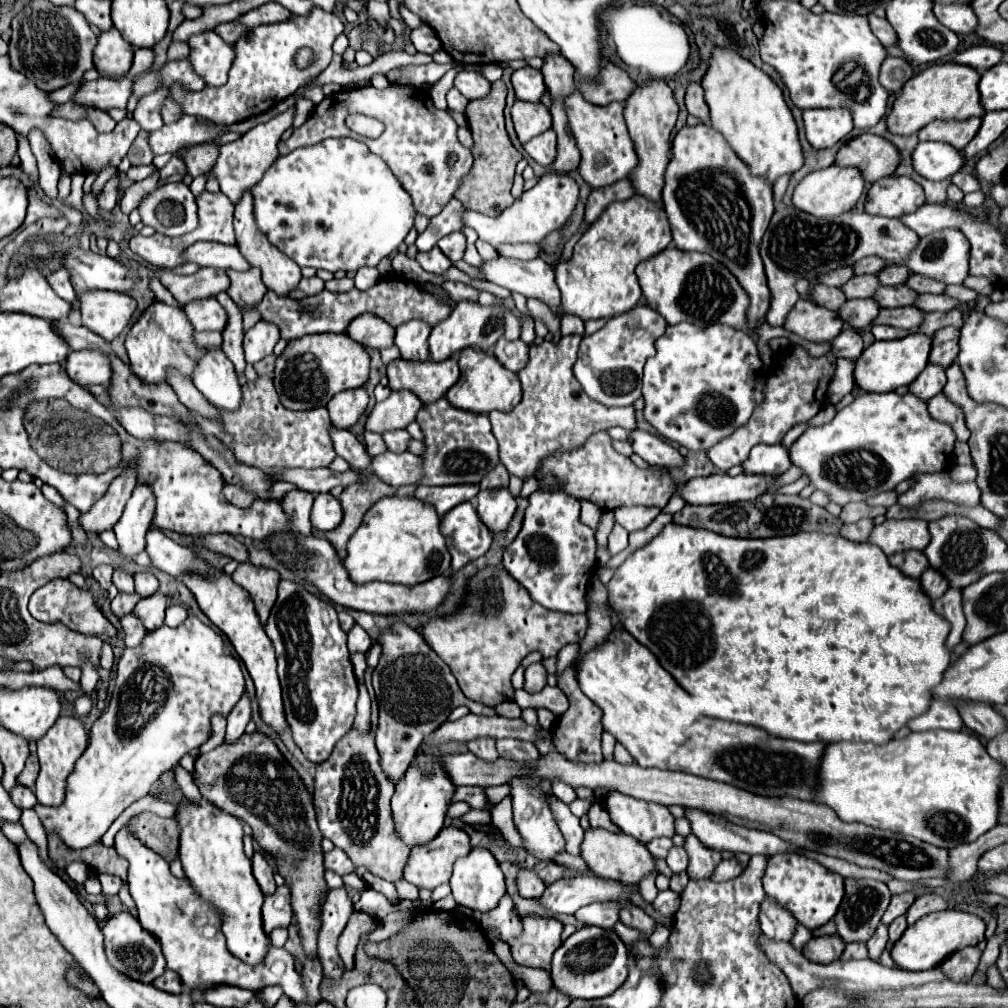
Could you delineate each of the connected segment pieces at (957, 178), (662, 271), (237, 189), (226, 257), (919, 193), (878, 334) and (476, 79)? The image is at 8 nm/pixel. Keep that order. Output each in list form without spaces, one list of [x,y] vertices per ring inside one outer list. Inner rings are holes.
[[[962,170],[952,176],[952,182],[954,182],[964,194],[974,192],[974,190],[980,190],[980,180],[978,180],[974,174],[968,174],[968,172],[962,172]]]
[[[664,248],[656,256],[644,260],[642,264],[636,266],[636,276],[640,280],[640,288],[644,292],[646,304],[660,312],[668,324],[678,324],[678,322],[690,322],[690,324],[728,324],[732,328],[740,328],[742,332],[748,332],[748,294],[736,280],[736,276],[724,268],[718,260],[708,256],[706,252],[684,252],[678,248]]]
[[[296,106],[288,108],[286,112],[274,116],[272,120],[254,126],[252,130],[248,130],[242,138],[238,138],[236,142],[230,144],[222,144],[218,146],[218,160],[212,166],[212,170],[206,176],[214,176],[220,184],[220,190],[230,198],[232,204],[236,204],[242,196],[244,190],[248,190],[250,186],[254,186],[258,180],[262,180],[264,172],[270,168],[270,164],[278,158],[278,142],[284,130],[288,130],[292,126],[296,114]]]
[[[196,242],[184,252],[186,262],[196,262],[198,266],[212,266],[222,270],[248,270],[250,264],[238,250],[238,246],[228,246],[220,242]]]
[[[888,176],[868,190],[864,210],[868,214],[898,218],[916,212],[924,204],[924,190],[908,176]]]
[[[872,326],[872,334],[876,340],[896,340],[908,336],[908,330],[898,330],[892,326]]]
[[[460,72],[454,80],[454,86],[468,98],[468,100],[478,100],[478,98],[484,98],[488,96],[492,84],[478,72]]]

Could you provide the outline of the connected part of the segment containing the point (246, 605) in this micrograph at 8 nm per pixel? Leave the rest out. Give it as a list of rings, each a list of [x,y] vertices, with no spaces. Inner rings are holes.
[[[218,570],[220,576],[200,576],[200,574],[184,574],[182,582],[190,588],[190,592],[196,596],[202,612],[228,636],[232,646],[236,648],[238,656],[246,664],[254,684],[256,684],[256,696],[260,704],[260,714],[266,724],[270,724],[278,734],[286,728],[284,720],[284,708],[282,708],[282,690],[276,674],[276,656],[274,656],[274,646],[272,640],[268,638],[256,610],[250,594],[238,586],[228,574]]]

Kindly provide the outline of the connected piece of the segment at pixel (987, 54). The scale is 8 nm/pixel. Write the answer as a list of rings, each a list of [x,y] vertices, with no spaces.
[[[972,46],[972,48],[964,50],[964,52],[958,52],[950,62],[970,66],[976,72],[982,74],[988,68],[996,66],[998,62],[1002,62],[1002,50],[998,50],[994,46]]]

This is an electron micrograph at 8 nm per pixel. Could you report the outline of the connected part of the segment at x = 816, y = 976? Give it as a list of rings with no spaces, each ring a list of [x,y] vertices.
[[[760,932],[760,938],[758,938],[758,946],[768,956],[768,960],[772,960],[788,976],[790,986],[792,986],[792,990],[798,998],[806,996],[808,992],[812,992],[820,986],[840,988],[840,990],[850,990],[850,992],[878,992],[878,990],[904,990],[904,988],[910,988],[910,986],[948,980],[948,976],[944,976],[944,972],[940,968],[932,968],[932,970],[924,970],[924,972],[906,972],[906,970],[900,970],[900,968],[886,968],[880,962],[874,962],[870,958],[846,960],[846,962],[838,958],[830,964],[816,964],[816,962],[806,960],[790,942],[772,940],[772,938],[764,936],[762,932]]]

